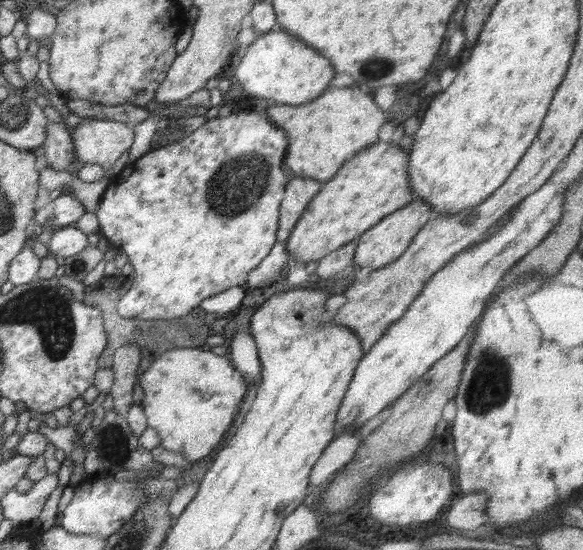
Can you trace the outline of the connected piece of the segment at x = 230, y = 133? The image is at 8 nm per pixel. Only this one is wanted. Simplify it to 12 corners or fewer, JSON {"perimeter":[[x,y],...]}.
{"perimeter":[[212,118],[111,177],[95,211],[173,319],[275,244],[287,133]]}

